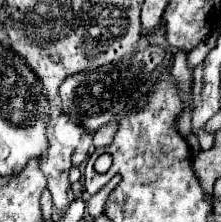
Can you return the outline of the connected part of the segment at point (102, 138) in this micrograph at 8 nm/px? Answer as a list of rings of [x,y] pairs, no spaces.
[[[108,124],[108,126],[100,128],[100,130],[96,130],[94,132],[94,146],[98,148],[98,146],[110,144],[112,138],[114,138],[114,134],[116,134],[116,128],[118,128],[118,124]]]

